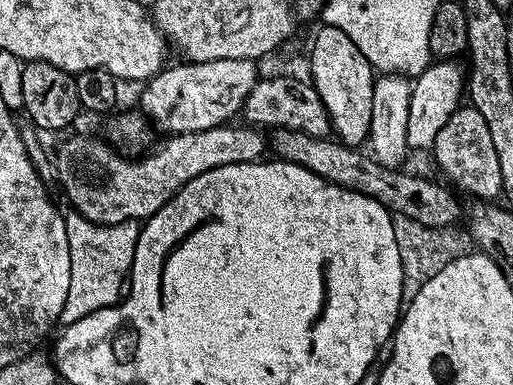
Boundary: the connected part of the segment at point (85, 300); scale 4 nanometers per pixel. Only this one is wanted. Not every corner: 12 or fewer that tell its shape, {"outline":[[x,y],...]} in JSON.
{"outline":[[71,209],[66,325],[120,302],[140,224]]}

